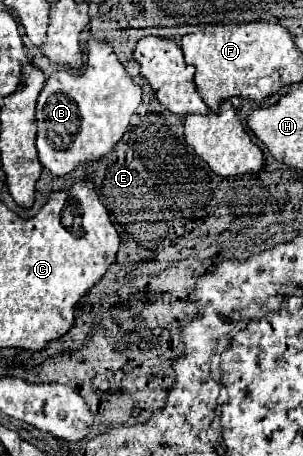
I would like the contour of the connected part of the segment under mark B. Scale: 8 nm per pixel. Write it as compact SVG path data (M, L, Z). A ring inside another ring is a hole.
M89 40L87 48L87 66L51 74L37 100L39 162L57 178L71 174L79 164L95 162L111 154L141 104L141 88L125 72L111 44Z

